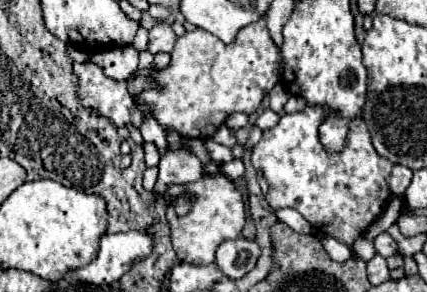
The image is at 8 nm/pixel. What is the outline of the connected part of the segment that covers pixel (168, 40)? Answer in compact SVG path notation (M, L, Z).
M159 22L149 30L149 46L147 46L147 50L153 56L159 54L159 52L171 52L173 46L175 46L175 40L177 40L177 36L171 30L171 26L165 24L165 22Z

